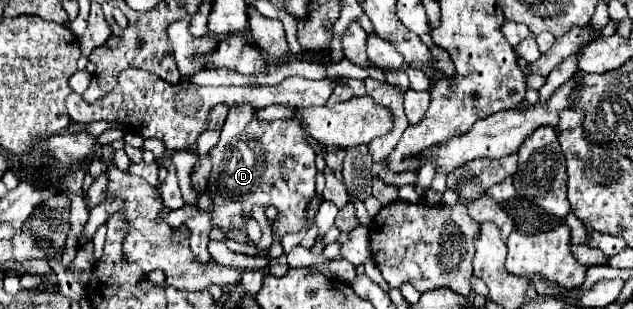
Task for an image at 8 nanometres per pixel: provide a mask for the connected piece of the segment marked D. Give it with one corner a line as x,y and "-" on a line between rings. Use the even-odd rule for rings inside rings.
233,105
225,119
219,143
209,151
209,159
213,161
209,179
207,179
207,195
211,199
211,223
217,225
223,233
233,229
245,229
245,221
251,219
253,205
273,205
277,207
277,217
271,223
271,231
275,239
281,239
285,233
299,233
305,225
305,215
309,201
315,195
315,153
307,145
301,125
297,119
281,119
281,121
261,121
257,119
257,109
251,105

